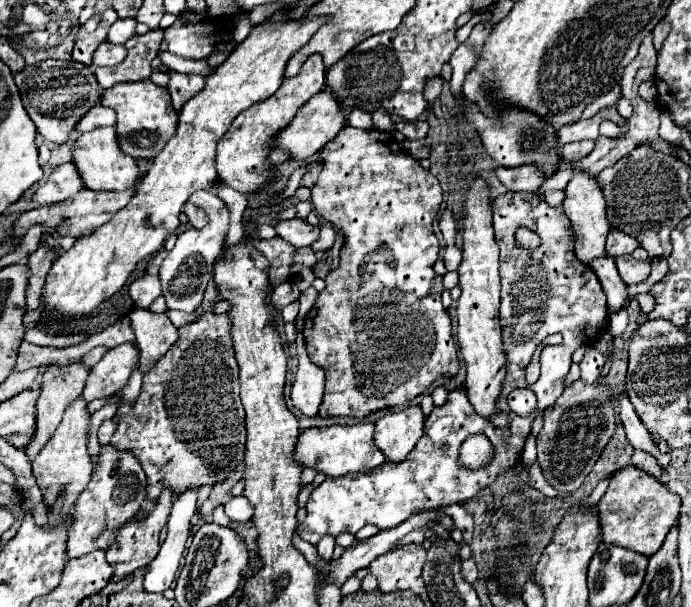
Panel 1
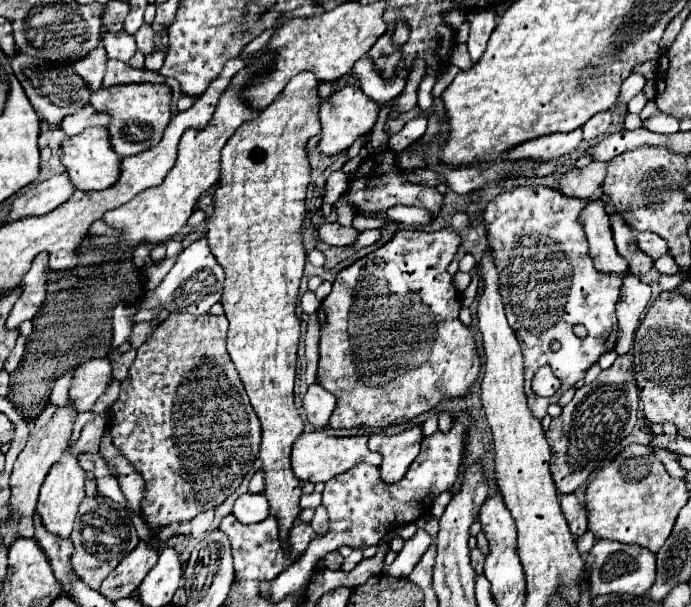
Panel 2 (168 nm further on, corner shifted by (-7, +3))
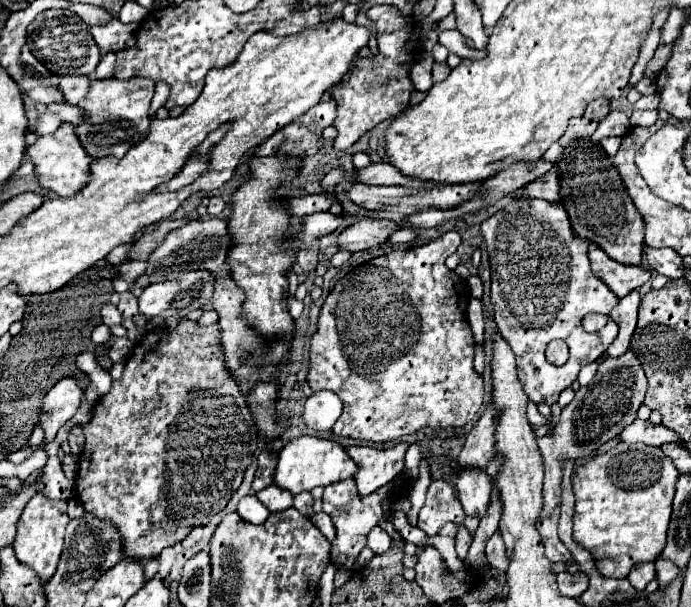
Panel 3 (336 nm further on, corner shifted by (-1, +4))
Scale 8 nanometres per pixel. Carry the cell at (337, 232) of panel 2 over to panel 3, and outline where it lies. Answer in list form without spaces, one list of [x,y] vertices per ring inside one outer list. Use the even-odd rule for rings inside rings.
[[[365,219],[359,221],[351,227],[347,227],[341,235],[339,235],[339,243],[341,249],[347,251],[363,251],[363,249],[371,249],[377,245],[383,245],[393,231],[401,229],[401,223],[395,221],[383,221],[383,219]]]

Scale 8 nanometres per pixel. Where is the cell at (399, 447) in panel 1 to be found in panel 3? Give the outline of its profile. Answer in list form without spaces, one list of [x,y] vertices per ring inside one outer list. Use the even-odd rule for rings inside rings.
[[[397,443],[389,449],[375,447],[347,447],[347,455],[357,463],[359,471],[355,473],[357,491],[363,495],[375,493],[379,487],[391,483],[403,471],[403,457],[407,443]]]

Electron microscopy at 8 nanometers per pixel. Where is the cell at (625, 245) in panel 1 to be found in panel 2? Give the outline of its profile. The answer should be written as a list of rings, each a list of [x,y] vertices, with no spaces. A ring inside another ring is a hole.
[[[637,232],[637,248],[643,250],[645,254],[649,254],[653,260],[657,260],[659,256],[667,254],[667,242],[651,232]]]

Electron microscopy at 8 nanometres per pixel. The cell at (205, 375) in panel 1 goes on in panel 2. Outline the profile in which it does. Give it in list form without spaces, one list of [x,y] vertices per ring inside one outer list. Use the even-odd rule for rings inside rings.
[[[170,313],[159,330],[143,342],[129,368],[129,380],[121,382],[121,394],[111,408],[113,444],[133,462],[145,480],[145,498],[141,502],[145,520],[153,526],[185,522],[199,512],[219,506],[241,484],[259,454],[261,424],[239,380],[235,364],[227,354],[226,316]]]

